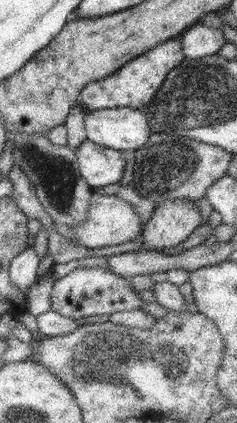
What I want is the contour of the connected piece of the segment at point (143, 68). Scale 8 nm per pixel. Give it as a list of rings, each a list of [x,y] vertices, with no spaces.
[[[181,35],[158,43],[153,49],[147,50],[143,55],[130,60],[112,74],[87,84],[80,91],[79,104],[88,111],[118,107],[130,107],[144,111],[152,102],[154,95],[160,90],[168,73],[173,68],[180,66],[181,61],[186,59]]]

